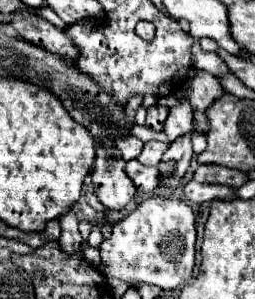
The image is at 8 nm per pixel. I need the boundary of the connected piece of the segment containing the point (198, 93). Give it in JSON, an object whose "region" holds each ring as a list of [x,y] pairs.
{"region":[[[195,68],[195,76],[191,78],[191,86],[187,90],[187,102],[195,110],[195,120],[197,120],[199,128],[201,128],[201,132],[207,132],[207,118],[203,118],[203,110],[215,98],[219,98],[221,90],[223,90],[221,82],[213,74]]]}

